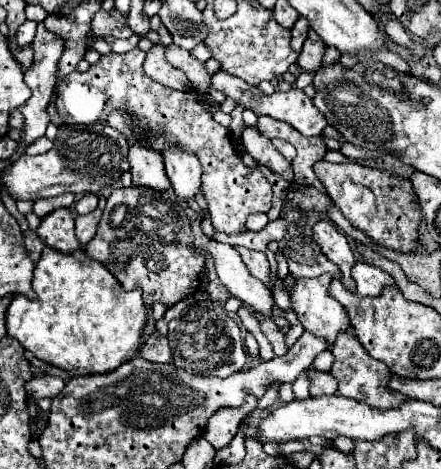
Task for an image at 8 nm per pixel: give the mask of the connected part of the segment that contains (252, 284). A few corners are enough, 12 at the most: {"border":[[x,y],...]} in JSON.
{"border":[[212,240],[224,286],[256,312],[274,320],[276,300],[250,274],[234,246]]}

